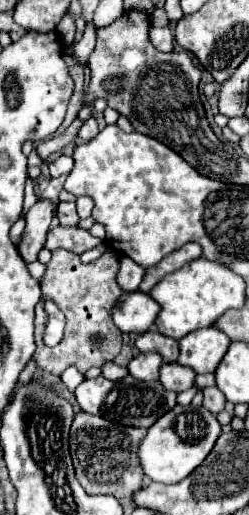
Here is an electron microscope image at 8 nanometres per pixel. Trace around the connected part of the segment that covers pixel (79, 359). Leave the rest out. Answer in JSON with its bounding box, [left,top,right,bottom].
[33,249,123,375]

